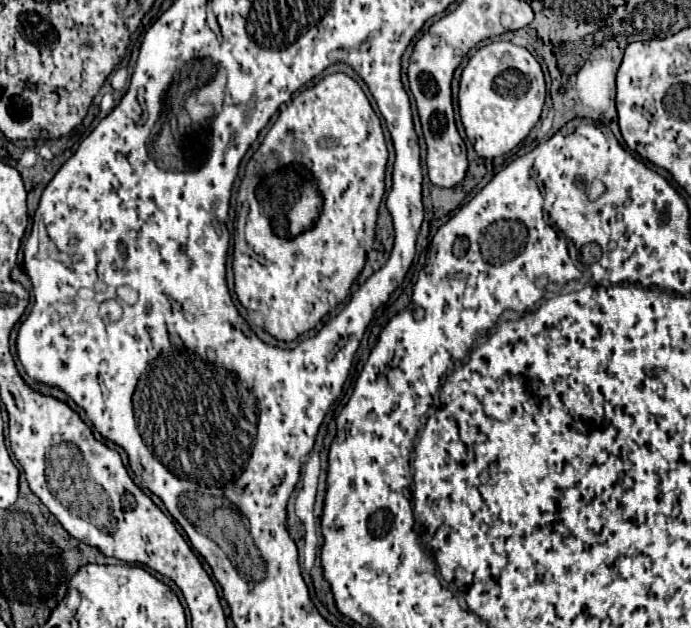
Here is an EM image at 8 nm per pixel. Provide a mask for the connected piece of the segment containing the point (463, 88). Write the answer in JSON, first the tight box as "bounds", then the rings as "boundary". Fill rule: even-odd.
{"bounds":[459,41,546,157],"boundary":[[[495,41],[477,49],[463,69],[459,83],[459,111],[465,133],[477,155],[499,157],[515,149],[539,121],[546,83],[539,61],[519,45]]]}

